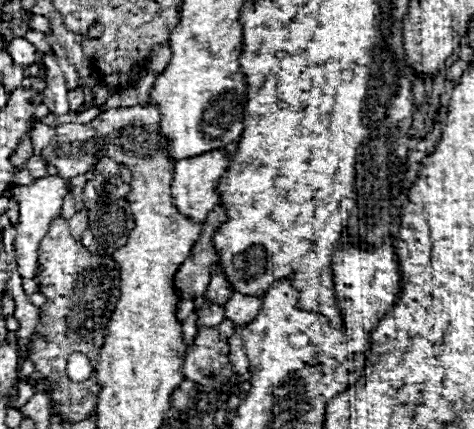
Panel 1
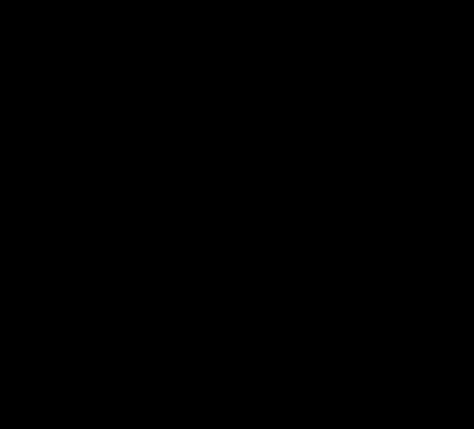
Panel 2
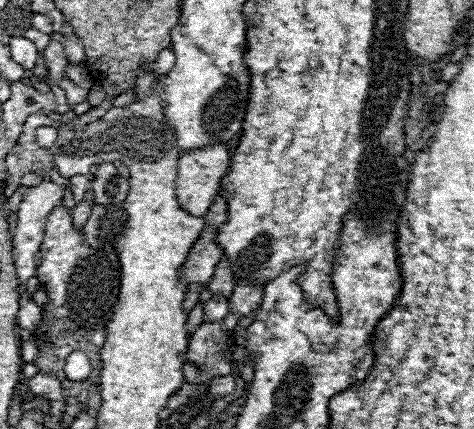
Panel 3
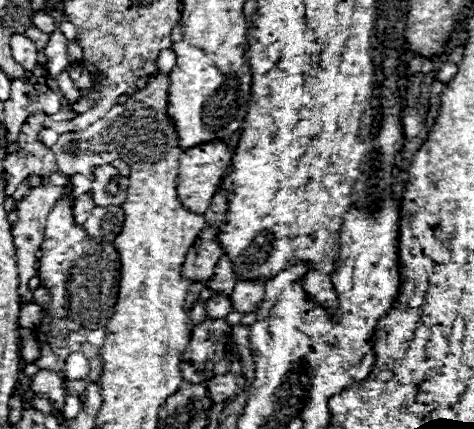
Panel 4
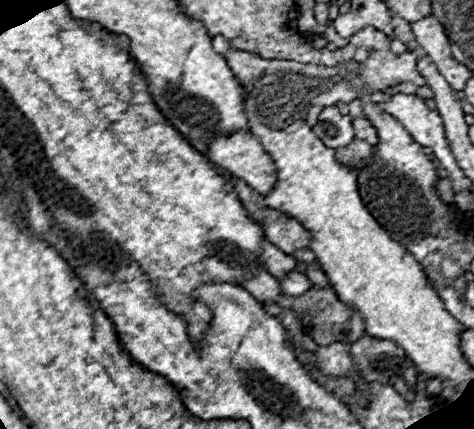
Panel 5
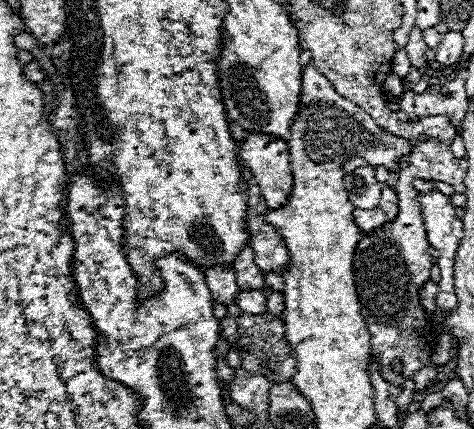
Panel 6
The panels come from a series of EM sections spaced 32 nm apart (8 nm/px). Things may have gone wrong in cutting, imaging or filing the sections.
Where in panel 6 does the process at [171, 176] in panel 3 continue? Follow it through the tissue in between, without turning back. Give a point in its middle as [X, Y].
[323, 325]

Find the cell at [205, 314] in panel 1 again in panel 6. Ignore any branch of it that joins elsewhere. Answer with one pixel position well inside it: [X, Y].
[254, 302]

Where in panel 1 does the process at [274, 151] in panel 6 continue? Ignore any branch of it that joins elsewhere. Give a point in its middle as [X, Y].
[195, 191]

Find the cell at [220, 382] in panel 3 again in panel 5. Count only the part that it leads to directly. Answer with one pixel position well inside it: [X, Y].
[335, 360]

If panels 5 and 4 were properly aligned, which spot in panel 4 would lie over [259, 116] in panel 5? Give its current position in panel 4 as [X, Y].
[169, 140]

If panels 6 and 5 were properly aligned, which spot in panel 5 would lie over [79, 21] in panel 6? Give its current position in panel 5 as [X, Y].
[4, 123]

